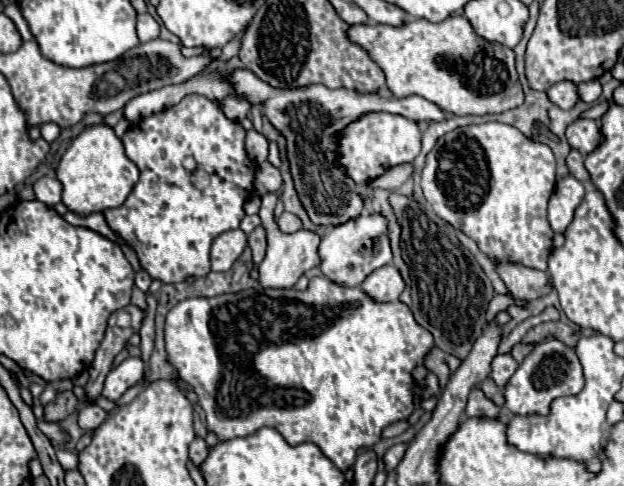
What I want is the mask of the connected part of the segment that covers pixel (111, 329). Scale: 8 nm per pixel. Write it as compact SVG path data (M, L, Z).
M128 305L124 309L130 317L132 317L132 323L130 327L118 327L116 325L116 313L110 317L108 321L108 329L106 329L106 335L104 335L104 341L100 343L98 351L96 351L96 357L92 361L92 367L90 367L90 381L86 383L86 393L88 397L94 401L100 397L102 393L102 385L104 385L104 379L110 371L110 365L114 361L114 357L126 347L128 339L140 331L140 325L142 325L142 319L146 315L144 309L136 307L136 305Z

